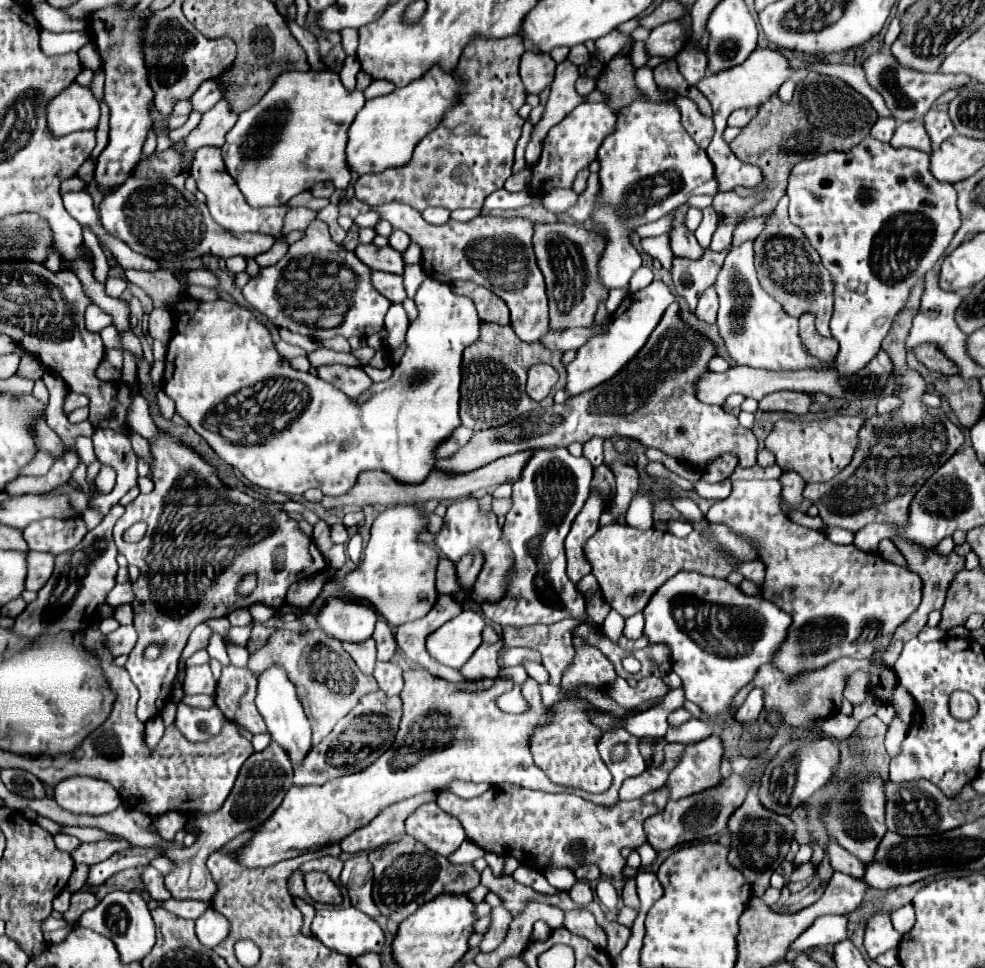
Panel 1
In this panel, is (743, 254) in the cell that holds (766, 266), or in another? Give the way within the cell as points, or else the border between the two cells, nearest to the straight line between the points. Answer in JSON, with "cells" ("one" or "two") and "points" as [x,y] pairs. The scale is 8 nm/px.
{"cells":"two","points":[[755,240],[755,268],[762,289],[774,297],[774,299],[777,299],[788,315],[799,318]]}

